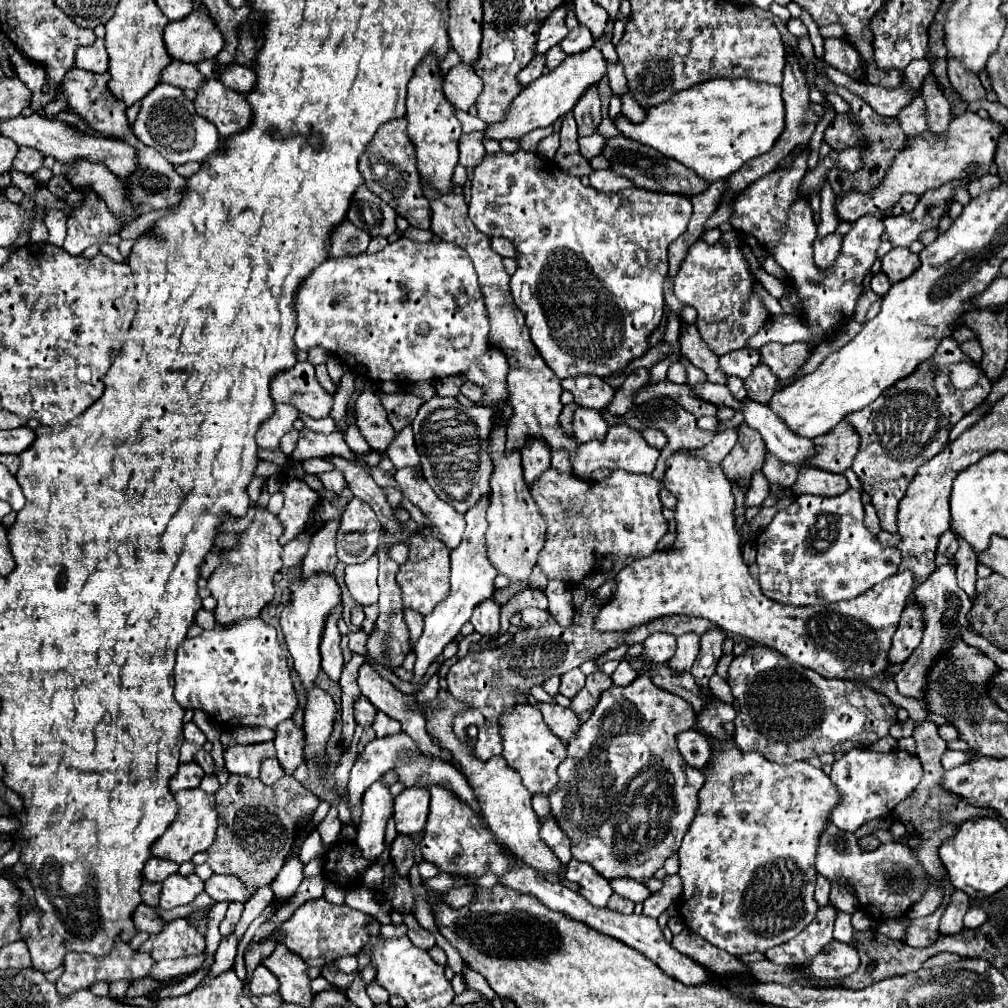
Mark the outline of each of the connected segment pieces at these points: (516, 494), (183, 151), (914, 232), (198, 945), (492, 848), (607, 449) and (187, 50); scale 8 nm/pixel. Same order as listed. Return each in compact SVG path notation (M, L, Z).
M503 422L491 434L489 452L491 452L491 458L495 464L495 470L489 480L491 482L491 506L487 510L489 560L497 568L497 572L505 574L511 582L527 580L531 574L531 568L537 564L539 552L543 550L547 524L523 480L521 454L517 454L517 452L505 454L505 424Z
M157 84L141 100L141 110L133 124L133 132L145 146L159 150L161 156L169 160L173 166L185 164L191 160L203 162L211 152L219 148L217 128L195 112L193 102L185 98L183 90L179 90L177 86L169 86L169 84Z
M953 180L949 184L943 184L941 188L927 190L913 212L901 214L901 216L889 216L883 218L885 232L889 234L889 240L893 246L909 246L919 238L921 232L937 228L941 216L947 210L947 204L953 202L955 190L963 186L963 180Z
M177 918L167 922L159 934L151 934L139 950L149 952L155 962L165 958L197 956L205 950L205 938L195 930L189 918Z
M433 784L429 792L431 792L431 808L425 826L425 836L419 842L423 860L433 862L441 868L441 872L451 872L455 876L477 878L487 872L493 872L497 876L507 874L513 866L511 858L503 854L503 848L495 842L491 832L483 828L471 806L439 784Z
M611 426L605 440L591 440L585 444L579 444L579 452L575 456L571 456L571 464L573 464L573 474L581 480L589 480L591 472L599 470L599 468L609 468L609 470L627 470L627 472L635 472L635 474L651 474L655 468L655 462L659 458L659 450L655 450L653 446L649 446L643 436L629 428L629 426Z
M203 6L201 10L193 10L189 16L181 18L181 20L173 20L165 26L165 46L171 54L173 60L181 60L181 62L191 62L197 64L201 60L207 58L215 58L219 54L219 50L223 48L223 34L219 32L219 28L215 26L215 20L207 14L209 10Z

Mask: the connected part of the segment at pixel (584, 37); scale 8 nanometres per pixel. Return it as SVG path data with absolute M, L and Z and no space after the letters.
M575 28L575 30L571 30L561 42L559 42L559 46L561 46L561 50L565 52L565 54L575 54L575 52L583 52L583 50L587 50L587 48L591 48L593 46L593 36L591 36L591 32L587 32L587 28Z

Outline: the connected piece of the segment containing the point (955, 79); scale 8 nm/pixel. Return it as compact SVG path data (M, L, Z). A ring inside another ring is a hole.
M949 56L949 66L947 66L947 74L949 80L953 84L953 88L961 94L961 98L965 102L973 102L973 100L983 100L985 98L985 88L981 86L979 78L975 72L967 70L957 58Z

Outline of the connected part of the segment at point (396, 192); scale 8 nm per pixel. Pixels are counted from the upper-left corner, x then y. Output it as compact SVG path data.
M397 118L383 124L373 140L367 144L365 154L359 158L359 172L365 178L365 186L385 200L399 216L403 216L411 226L429 230L431 226L431 210L429 200L421 190L421 176L415 164L415 146L407 136L407 118Z

